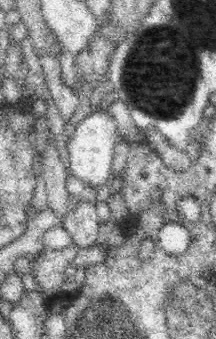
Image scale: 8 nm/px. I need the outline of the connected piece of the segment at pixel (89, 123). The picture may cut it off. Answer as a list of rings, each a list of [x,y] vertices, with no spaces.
[[[94,111],[86,117],[72,134],[67,147],[68,157],[70,158],[70,175],[80,179],[86,187],[94,189],[96,192],[104,186],[110,186],[116,178],[113,162],[116,143],[120,141],[118,135],[116,119],[111,113]]]

